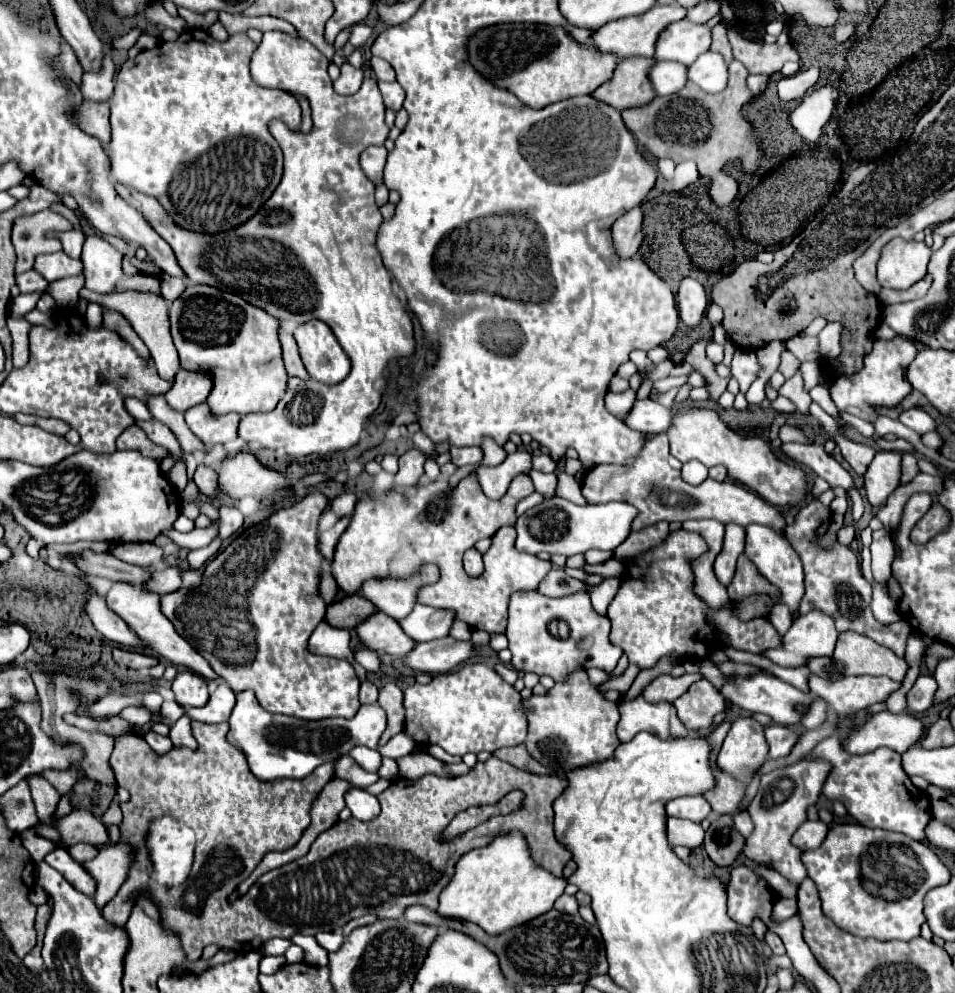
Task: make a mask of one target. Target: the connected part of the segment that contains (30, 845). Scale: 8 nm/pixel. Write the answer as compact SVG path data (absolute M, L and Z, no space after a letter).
M31 827L31 829L25 829L23 833L19 833L21 837L21 843L23 847L31 853L31 857L45 857L47 853L51 853L57 845L41 835L37 835L37 831Z

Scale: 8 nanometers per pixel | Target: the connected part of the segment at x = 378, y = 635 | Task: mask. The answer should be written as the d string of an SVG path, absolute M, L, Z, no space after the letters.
M373 613L365 621L361 621L355 627L355 635L363 647L395 657L403 657L403 653L407 653L411 645L415 645L415 641L411 641L399 629L399 623L391 621L391 617L383 613Z

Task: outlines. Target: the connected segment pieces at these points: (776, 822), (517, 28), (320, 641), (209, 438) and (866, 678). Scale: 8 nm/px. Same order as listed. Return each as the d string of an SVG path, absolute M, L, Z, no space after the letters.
M801 759L793 765L761 775L759 791L747 809L753 821L753 833L745 839L745 847L743 847L745 857L775 869L793 885L799 885L807 877L807 871L799 861L801 849L791 845L791 835L807 819L807 807L817 801L829 769L831 767L825 761Z
M501 23L475 31L467 43L467 61L471 67L491 81L495 87L507 89L531 109L543 109L551 103L589 95L605 83L617 59L595 53L587 45L579 45L563 27L533 25L533 23Z
M323 621L315 627L315 631L311 633L309 641L307 641L307 649L315 655L329 655L329 657L339 657L339 659L347 659L357 675L361 679L365 679L365 669L355 661L355 653L351 649L351 631L347 629L335 629L329 625L323 625Z
M201 403L185 413L185 423L207 447L213 447L217 443L237 439L239 417L241 417L239 413L227 413L223 417L215 417L213 413L209 413L207 403Z
M811 673L807 685L811 695L827 701L827 705L839 715L857 713L873 703L881 703L891 691L899 689L897 681L873 675L853 675L829 681Z

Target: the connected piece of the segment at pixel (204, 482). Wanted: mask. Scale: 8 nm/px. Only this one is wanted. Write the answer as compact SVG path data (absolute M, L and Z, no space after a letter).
M199 465L197 471L195 471L193 481L195 481L195 485L199 487L199 491L201 491L205 497L209 497L209 499L217 499L217 495L221 493L221 491L219 491L219 475L217 475L213 469L209 469L209 467Z

